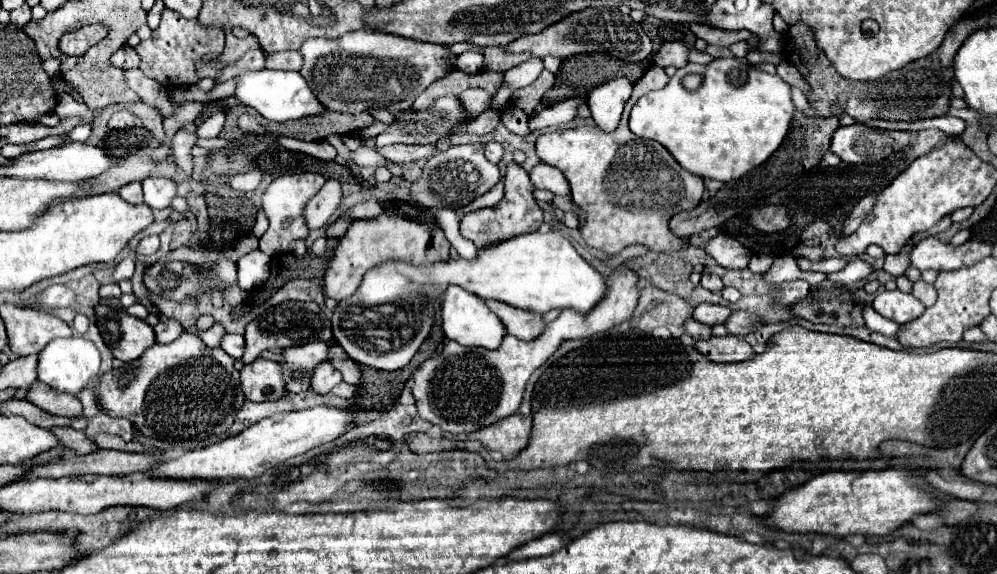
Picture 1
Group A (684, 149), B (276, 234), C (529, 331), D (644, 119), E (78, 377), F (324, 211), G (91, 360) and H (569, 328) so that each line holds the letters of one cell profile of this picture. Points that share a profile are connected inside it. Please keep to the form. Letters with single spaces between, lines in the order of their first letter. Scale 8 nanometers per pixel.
A D
B
C
E G
F
H

